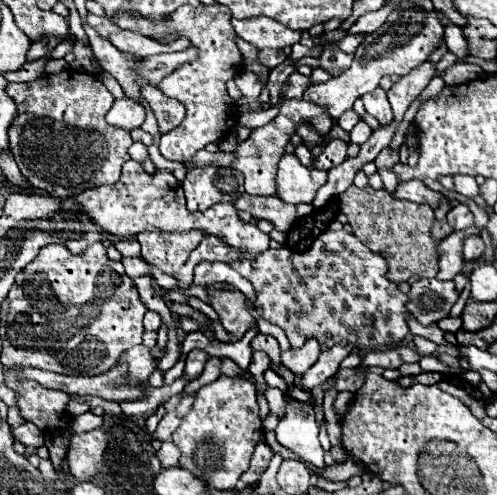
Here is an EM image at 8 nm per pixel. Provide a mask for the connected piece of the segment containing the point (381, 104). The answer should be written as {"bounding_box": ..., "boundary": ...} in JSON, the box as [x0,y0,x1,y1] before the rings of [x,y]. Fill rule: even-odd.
{"bounding_box":[362,88,394,128],"boundary":[[[382,88],[374,90],[370,96],[362,96],[362,100],[364,100],[364,108],[368,110],[370,116],[374,116],[378,120],[380,128],[384,128],[384,126],[388,126],[392,122],[394,114],[390,110],[390,102],[388,102],[386,92]]]}

